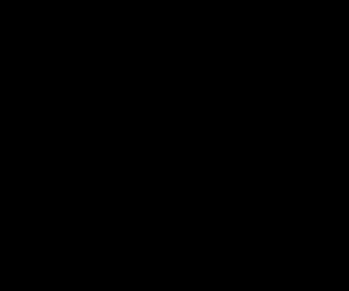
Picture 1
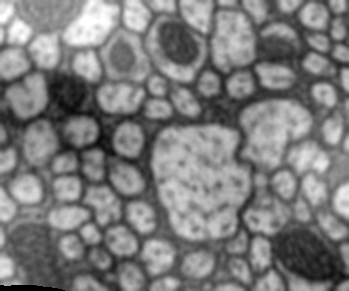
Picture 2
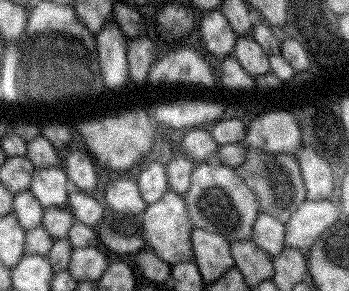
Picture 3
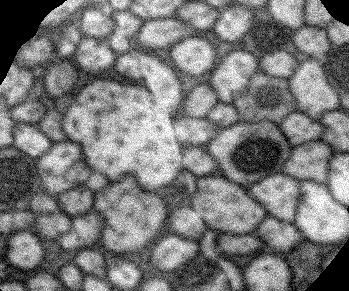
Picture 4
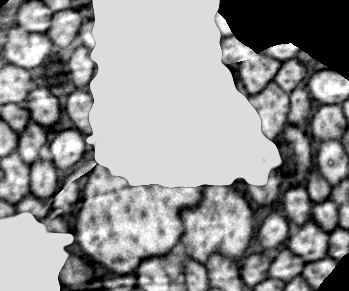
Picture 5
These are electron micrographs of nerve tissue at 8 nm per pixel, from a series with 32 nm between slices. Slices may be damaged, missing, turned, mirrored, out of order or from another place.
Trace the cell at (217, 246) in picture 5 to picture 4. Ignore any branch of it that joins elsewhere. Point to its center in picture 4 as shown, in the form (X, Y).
(134, 220)

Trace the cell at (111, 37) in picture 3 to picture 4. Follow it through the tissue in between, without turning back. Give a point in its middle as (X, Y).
(29, 139)

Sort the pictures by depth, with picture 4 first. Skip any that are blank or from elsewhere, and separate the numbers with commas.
4, 2, 5, 3

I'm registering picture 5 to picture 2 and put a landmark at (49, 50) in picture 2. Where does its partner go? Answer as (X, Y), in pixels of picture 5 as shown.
(67, 28)

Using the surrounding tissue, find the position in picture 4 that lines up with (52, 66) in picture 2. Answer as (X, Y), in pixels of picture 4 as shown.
(295, 39)

